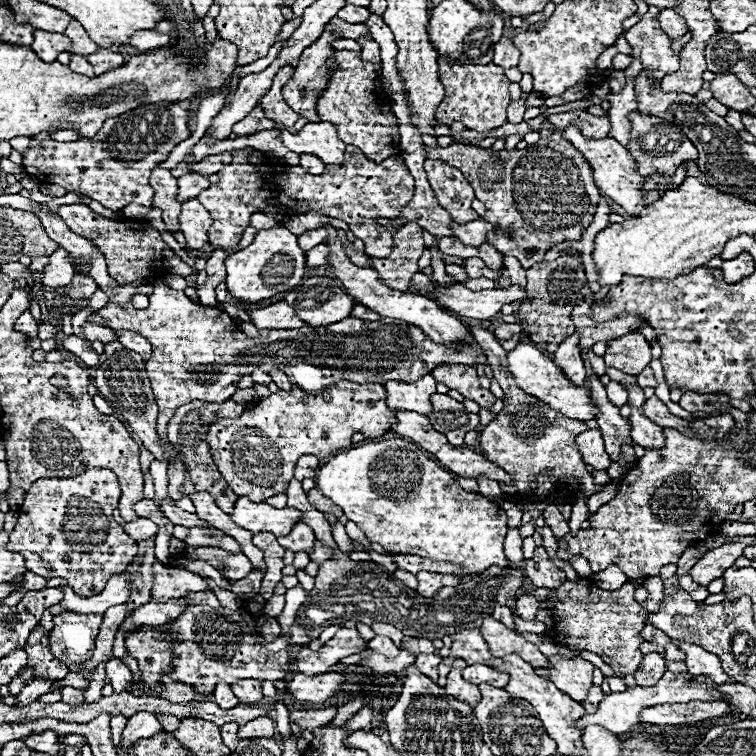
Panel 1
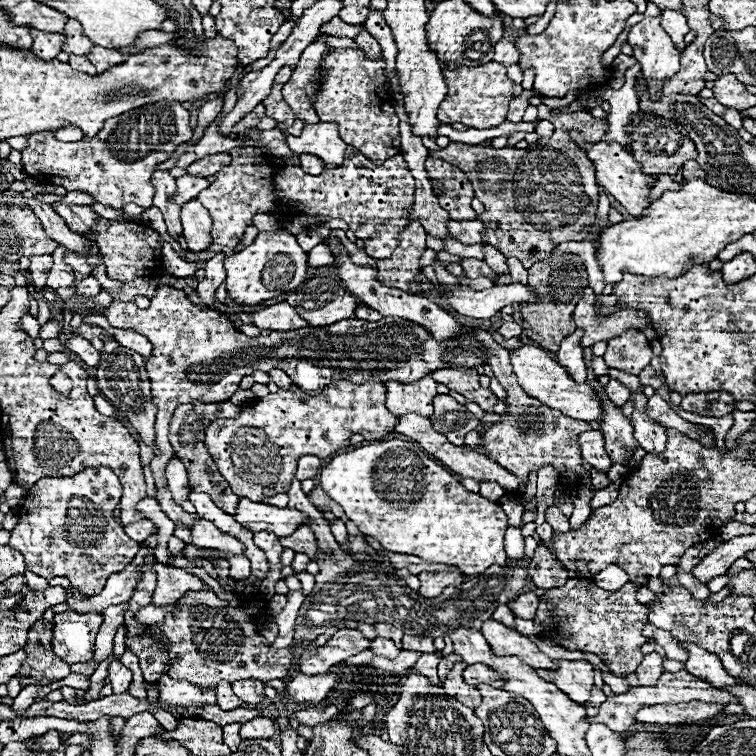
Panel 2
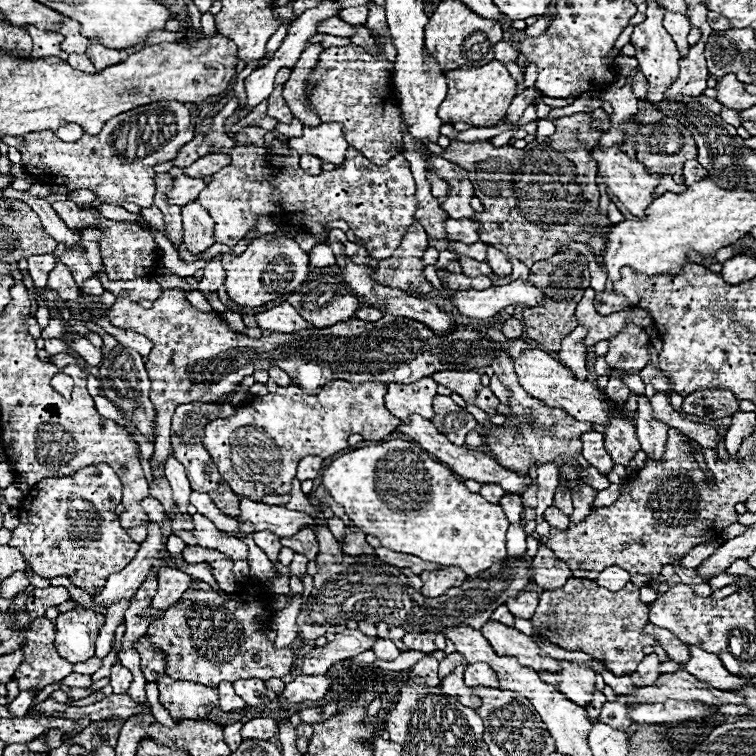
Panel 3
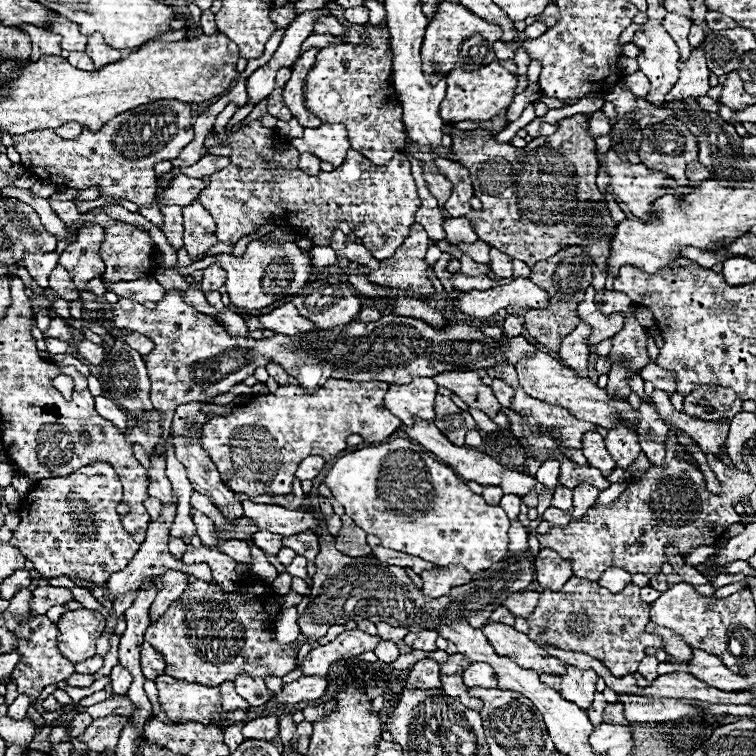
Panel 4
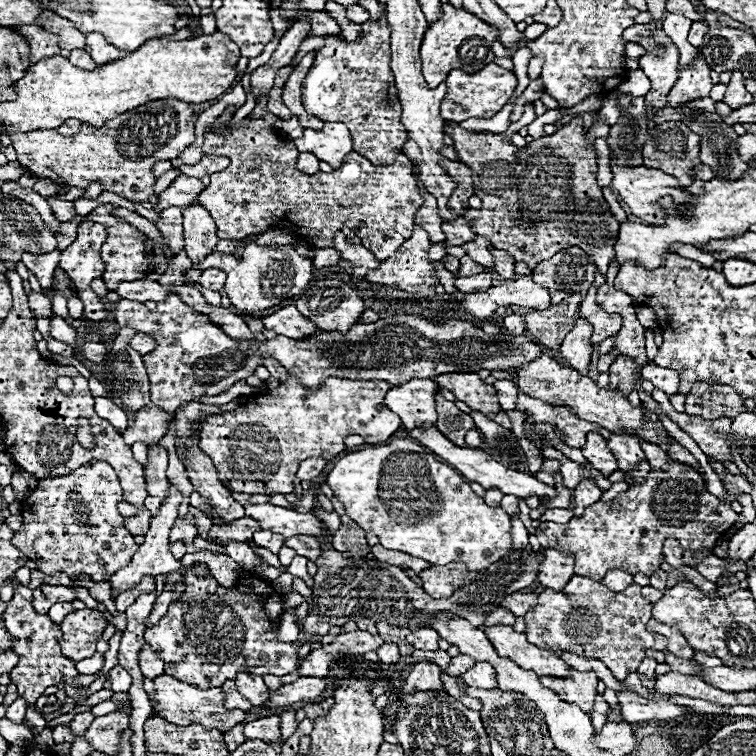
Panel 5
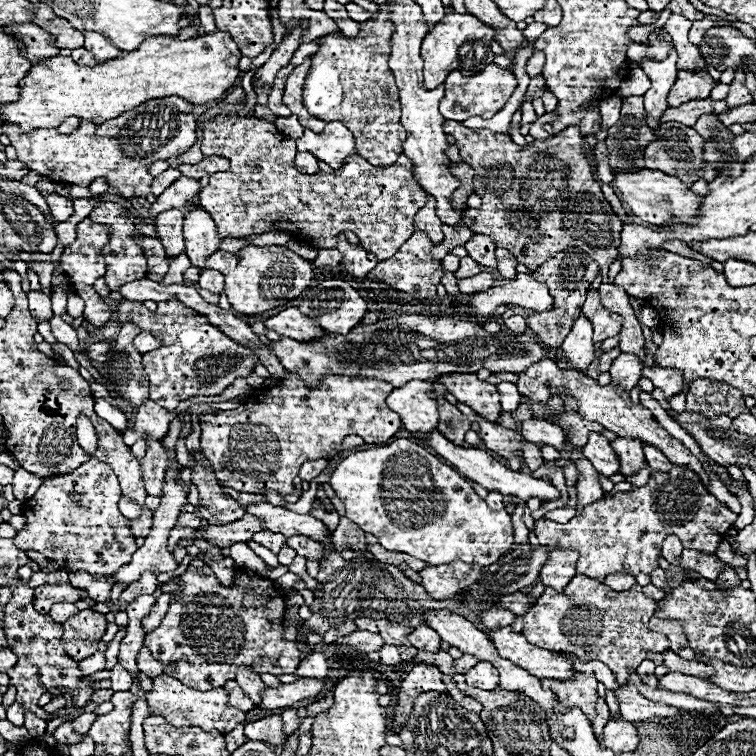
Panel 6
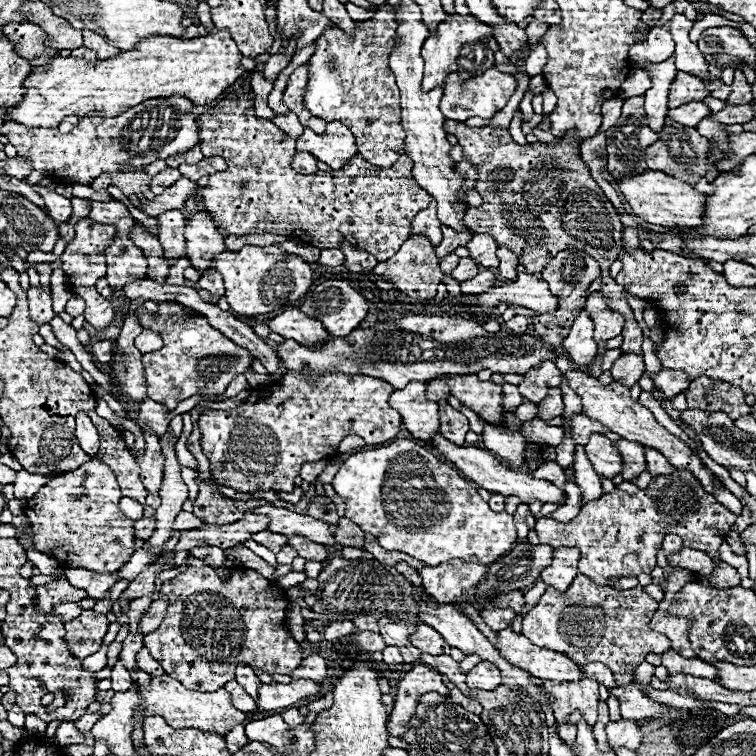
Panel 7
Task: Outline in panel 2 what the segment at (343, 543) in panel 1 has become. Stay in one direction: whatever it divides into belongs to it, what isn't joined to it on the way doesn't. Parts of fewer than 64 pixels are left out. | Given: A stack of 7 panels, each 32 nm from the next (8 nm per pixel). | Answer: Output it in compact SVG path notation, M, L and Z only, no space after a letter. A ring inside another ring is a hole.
M334 518L334 520L330 520L330 528L332 528L332 534L334 534L334 538L338 540L338 544L342 546L342 548L346 548L346 526L344 526L344 522L340 522L338 518Z

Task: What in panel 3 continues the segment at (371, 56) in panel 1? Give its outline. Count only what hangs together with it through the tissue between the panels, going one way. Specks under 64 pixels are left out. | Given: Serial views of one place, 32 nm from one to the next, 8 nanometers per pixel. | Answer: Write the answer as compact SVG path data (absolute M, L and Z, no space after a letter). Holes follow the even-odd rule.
M356 26L354 30L356 32L350 36L352 44L362 46L362 48L370 48L370 50L376 50L376 44L374 44L374 40L372 40L372 36L370 36L370 32L368 32L366 26Z

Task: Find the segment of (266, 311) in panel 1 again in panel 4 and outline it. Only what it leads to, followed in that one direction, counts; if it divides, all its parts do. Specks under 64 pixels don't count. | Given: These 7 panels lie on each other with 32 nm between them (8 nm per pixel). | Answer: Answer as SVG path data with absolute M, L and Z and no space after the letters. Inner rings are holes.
M284 304L284 306L276 308L274 312L260 316L260 322L262 322L264 330L272 330L276 334L286 334L286 336L300 336L302 332L316 330L314 322L300 316L298 310L294 308L294 304Z

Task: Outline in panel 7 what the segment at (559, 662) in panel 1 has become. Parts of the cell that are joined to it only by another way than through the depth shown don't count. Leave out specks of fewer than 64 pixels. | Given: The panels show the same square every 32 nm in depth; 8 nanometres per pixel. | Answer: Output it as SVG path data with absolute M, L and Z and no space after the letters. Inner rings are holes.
M582 678L578 682L566 682L566 684L554 684L544 682L544 690L552 696L552 708L554 716L558 720L558 736L568 746L576 740L576 726L566 724L566 718L572 712L580 712L588 726L592 728L596 722L596 708L598 708L598 682L592 678Z

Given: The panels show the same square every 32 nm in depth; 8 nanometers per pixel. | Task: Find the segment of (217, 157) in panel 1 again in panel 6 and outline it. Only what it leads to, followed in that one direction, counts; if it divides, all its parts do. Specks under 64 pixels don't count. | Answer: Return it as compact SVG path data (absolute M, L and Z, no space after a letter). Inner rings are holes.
M210 156L210 158L204 158L202 162L198 164L180 164L180 172L188 178L202 178L202 176L208 176L208 174L214 174L214 172L224 172L228 168L228 160L222 158L222 156Z

